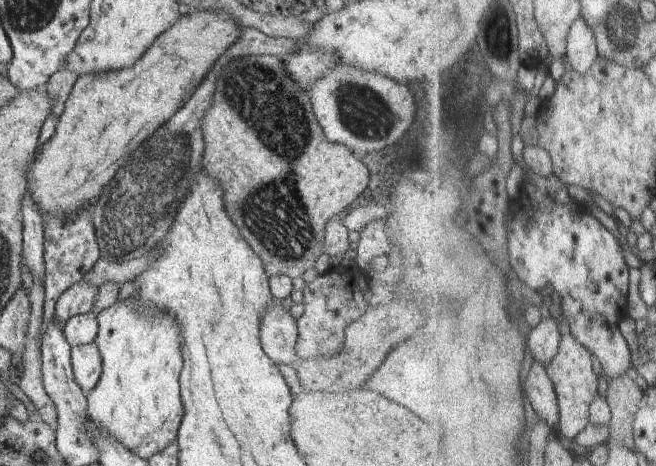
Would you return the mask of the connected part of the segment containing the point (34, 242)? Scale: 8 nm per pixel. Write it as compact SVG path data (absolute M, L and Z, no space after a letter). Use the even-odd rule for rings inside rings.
M27 192L22 199L22 252L23 264L26 264L31 272L33 279L38 283L45 282L45 260L43 247L44 220L40 214L36 203Z

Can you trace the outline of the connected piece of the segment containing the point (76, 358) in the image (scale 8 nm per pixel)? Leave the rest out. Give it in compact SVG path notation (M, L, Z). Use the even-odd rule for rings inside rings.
M95 342L71 347L73 375L85 394L98 384L103 371L101 362L99 348Z

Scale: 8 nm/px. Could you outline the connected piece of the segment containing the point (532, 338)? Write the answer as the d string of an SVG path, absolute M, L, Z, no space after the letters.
M546 319L533 328L529 336L529 348L535 362L550 366L558 357L565 336L556 319Z

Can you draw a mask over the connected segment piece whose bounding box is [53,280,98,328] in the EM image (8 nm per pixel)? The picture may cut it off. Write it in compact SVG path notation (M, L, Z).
M84 280L67 288L57 300L53 314L55 321L64 328L69 318L92 311L97 288Z

